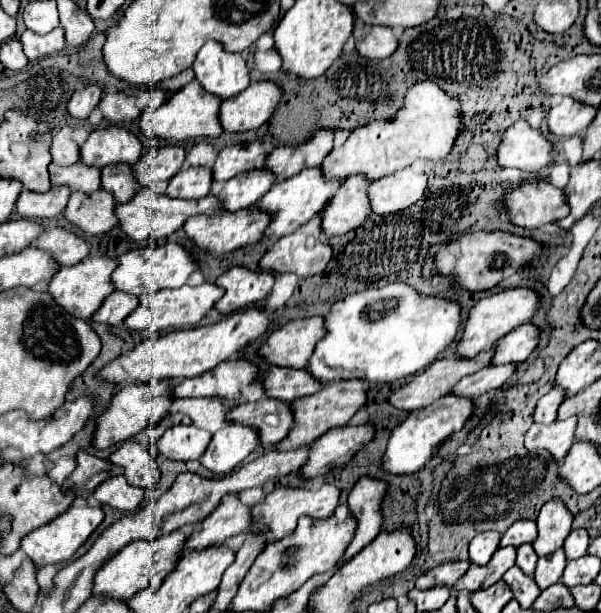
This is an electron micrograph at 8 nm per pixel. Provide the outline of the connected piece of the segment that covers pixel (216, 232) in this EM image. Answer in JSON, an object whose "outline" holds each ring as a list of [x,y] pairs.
{"outline":[[[239,210],[233,214],[215,212],[213,216],[193,216],[183,224],[181,230],[185,232],[185,238],[189,238],[197,244],[197,248],[209,252],[211,256],[221,256],[221,254],[233,252],[237,248],[259,242],[267,224],[269,224],[269,220],[265,218],[265,214],[257,214],[257,210]]]}

